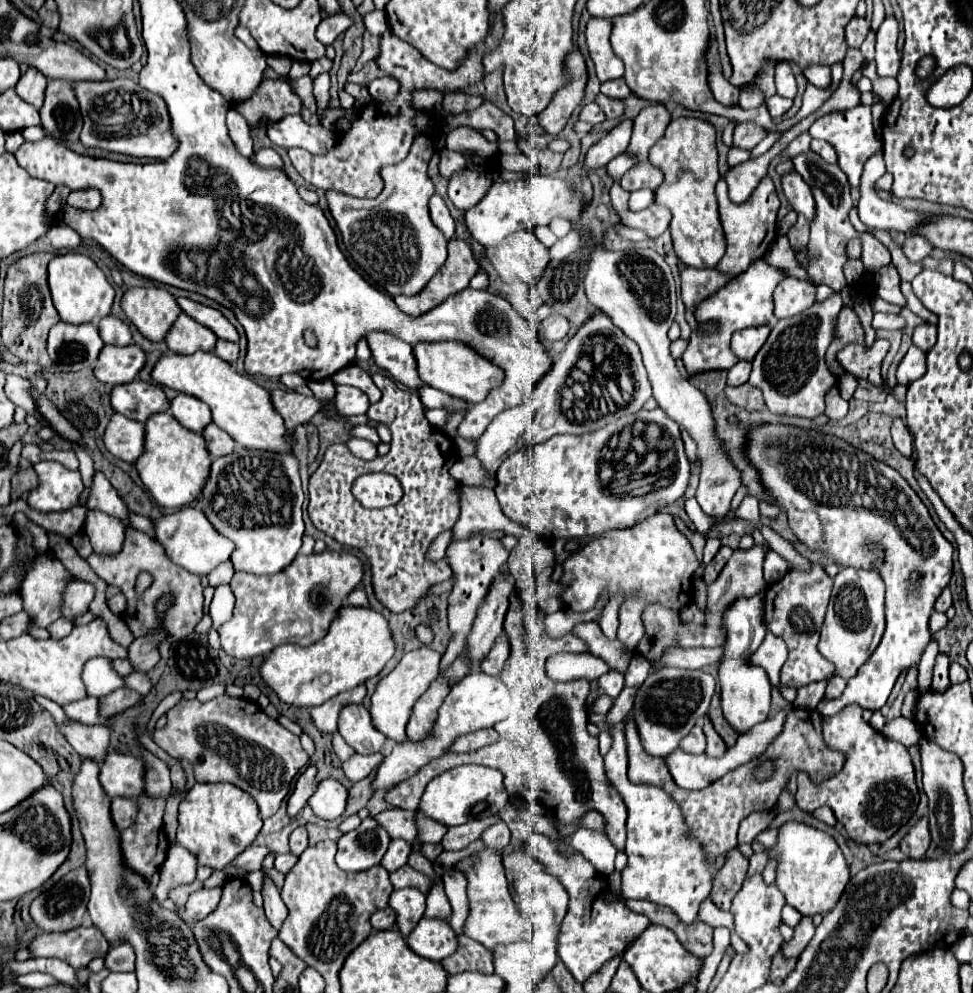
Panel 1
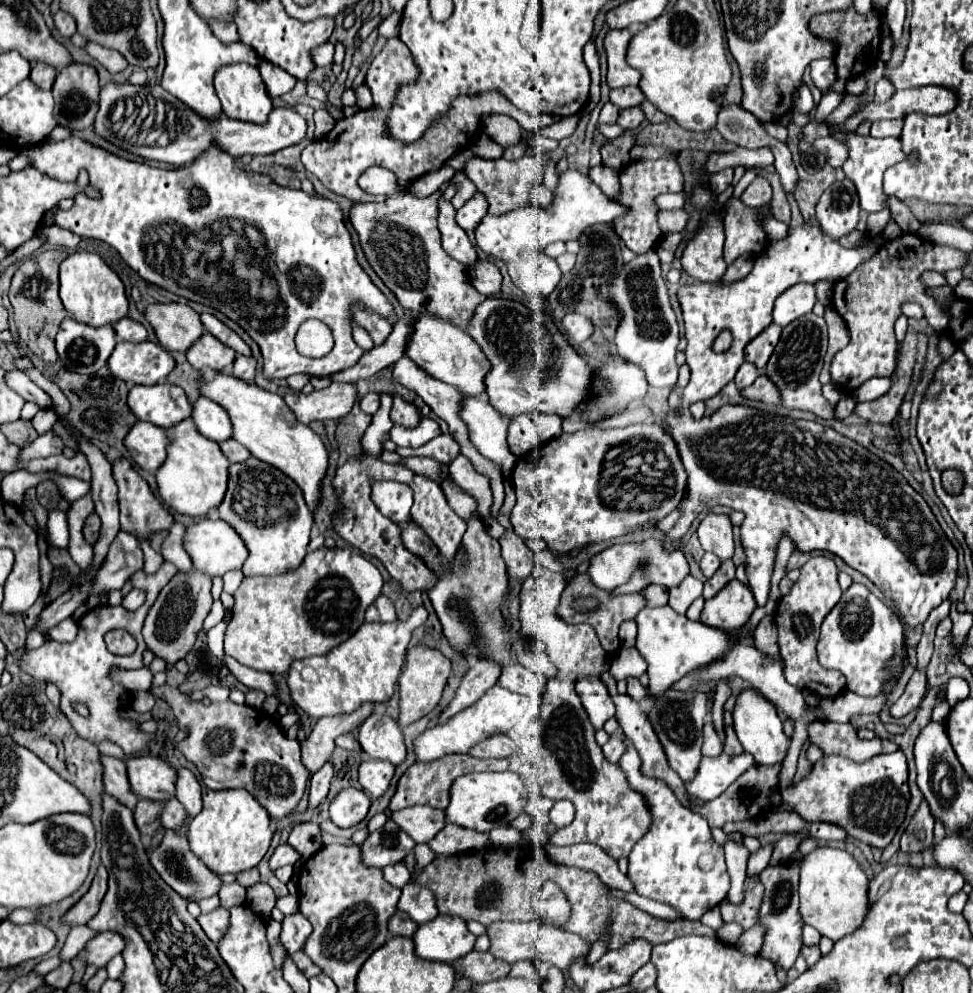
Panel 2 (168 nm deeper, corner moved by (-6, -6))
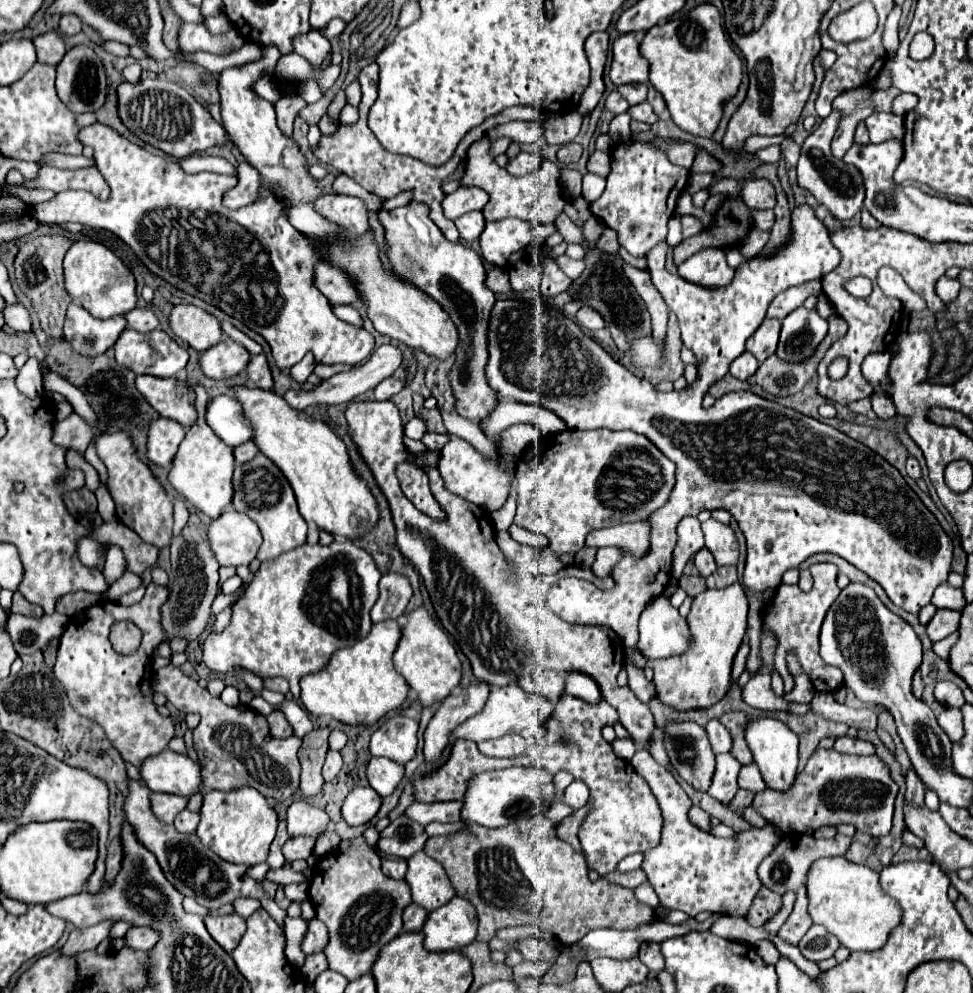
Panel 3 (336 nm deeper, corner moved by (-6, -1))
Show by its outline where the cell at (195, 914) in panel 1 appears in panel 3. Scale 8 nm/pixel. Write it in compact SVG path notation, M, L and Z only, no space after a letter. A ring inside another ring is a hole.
M229 914L229 916L205 916L205 926L213 940L225 950L233 952L239 940L243 938L243 932L247 930L245 918L239 914Z

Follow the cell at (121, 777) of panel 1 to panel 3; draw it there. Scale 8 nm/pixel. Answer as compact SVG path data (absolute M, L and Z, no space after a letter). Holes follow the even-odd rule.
M163 750L151 756L141 766L143 782L151 792L167 792L179 796L193 796L201 792L201 764L187 754Z

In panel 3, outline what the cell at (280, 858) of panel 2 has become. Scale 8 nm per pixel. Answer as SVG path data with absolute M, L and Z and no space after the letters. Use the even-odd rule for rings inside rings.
M299 836L299 838L289 838L283 846L283 854L287 860L297 860L297 858L309 858L315 848L315 838L311 836Z

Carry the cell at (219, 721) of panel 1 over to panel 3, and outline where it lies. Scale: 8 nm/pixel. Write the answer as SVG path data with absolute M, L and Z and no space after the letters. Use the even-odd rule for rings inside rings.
M169 664L155 672L155 692L167 696L167 700L181 712L201 714L201 722L193 732L193 744L203 764L203 790L237 790L243 786L257 788L265 798L287 800L299 788L299 760L297 750L301 738L273 738L265 716L257 714L249 706L227 706L219 698L211 696L207 688L201 688L197 680L185 676L177 666Z

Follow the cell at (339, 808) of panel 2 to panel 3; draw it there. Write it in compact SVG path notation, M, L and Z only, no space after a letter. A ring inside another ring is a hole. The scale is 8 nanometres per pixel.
M355 786L343 804L343 818L349 826L367 824L377 816L381 808L381 796L371 786Z

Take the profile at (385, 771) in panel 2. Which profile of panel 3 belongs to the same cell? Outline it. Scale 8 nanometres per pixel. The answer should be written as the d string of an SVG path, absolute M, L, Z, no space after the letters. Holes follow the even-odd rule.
M371 758L369 766L367 766L367 778L371 788L381 796L389 796L395 792L395 788L399 786L401 778L403 778L403 766L399 766L397 762L389 760L389 758Z

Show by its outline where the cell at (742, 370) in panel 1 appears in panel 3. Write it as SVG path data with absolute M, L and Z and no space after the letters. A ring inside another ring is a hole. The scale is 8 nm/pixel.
M743 352L739 358L735 358L735 360L731 362L729 372L731 372L735 378L739 378L739 380L747 380L749 376L755 374L757 368L759 368L757 358L755 358L753 354L749 354L749 352Z

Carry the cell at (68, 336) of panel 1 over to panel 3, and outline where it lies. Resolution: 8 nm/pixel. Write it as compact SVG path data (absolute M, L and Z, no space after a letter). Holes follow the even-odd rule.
M71 302L65 320L65 340L83 356L97 356L107 352L119 334L123 332L125 316L113 316L107 320L93 318L81 304Z

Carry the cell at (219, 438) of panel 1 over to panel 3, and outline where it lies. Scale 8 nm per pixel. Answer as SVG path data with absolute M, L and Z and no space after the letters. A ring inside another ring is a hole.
M247 442L247 444L241 444L241 446L233 448L233 454L235 454L235 462L237 462L237 464L249 462L257 452L259 452L259 450L257 450L257 446L255 446L253 442Z

